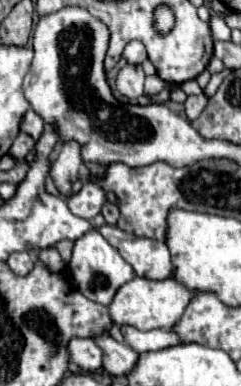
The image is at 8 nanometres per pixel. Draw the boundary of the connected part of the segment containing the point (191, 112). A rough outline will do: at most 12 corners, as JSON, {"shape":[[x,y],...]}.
{"shape":[[205,92],[185,100],[187,118],[195,120],[209,102]]}

